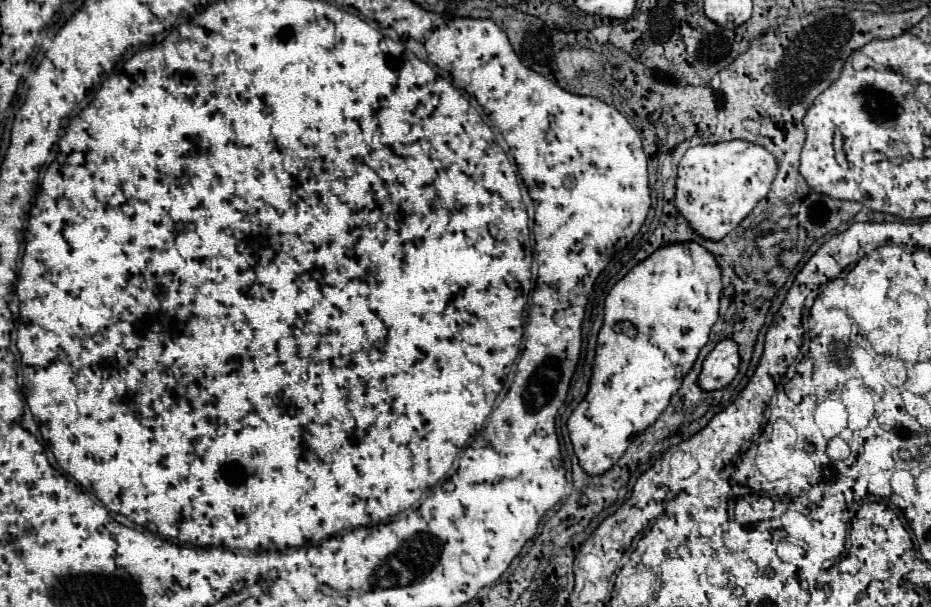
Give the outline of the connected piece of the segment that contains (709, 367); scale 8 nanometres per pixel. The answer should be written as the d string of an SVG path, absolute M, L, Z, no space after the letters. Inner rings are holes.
M730 338L718 342L702 364L702 374L698 378L700 388L710 392L728 386L738 374L738 366L740 366L738 344Z

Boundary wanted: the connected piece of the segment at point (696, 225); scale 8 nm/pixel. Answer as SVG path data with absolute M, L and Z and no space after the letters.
M728 140L690 148L678 166L676 208L690 220L690 226L704 238L720 240L732 232L766 198L776 178L776 158L748 140Z

